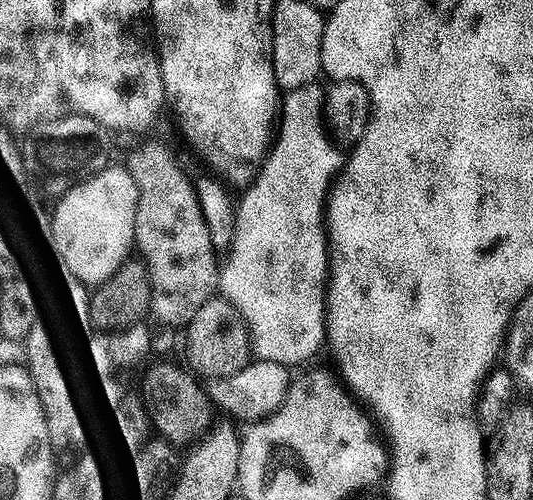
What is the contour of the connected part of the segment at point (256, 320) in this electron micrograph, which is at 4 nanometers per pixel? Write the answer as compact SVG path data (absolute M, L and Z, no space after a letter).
M318 81L310 82L309 84L305 84L301 88L297 88L296 90L288 90L286 91L285 97L281 102L281 117L277 122L277 133L274 135L271 149L267 152L267 161L263 163L259 168L259 173L255 176L255 181L251 183L250 186L246 187L245 193L247 194L242 199L241 197L237 202L237 209L235 211L235 233L232 235L231 245L229 247L229 253L231 256L226 258L225 263L221 268L221 290L226 297L232 299L236 306L239 307L243 312L244 318L247 320L247 325L251 328L251 337L253 339L253 354L256 359L262 360L264 362L277 362L280 364L292 364L291 362L307 362L311 357L314 356L315 353L318 352L322 346L325 346L327 342L327 288L329 285L329 243L327 241L327 232L325 229L325 203L328 199L328 195L331 192L332 183L335 182L337 175L341 170L344 169L345 163L345 154L344 151L341 152L337 147L334 146L336 143L333 141L332 135L329 133L329 127L325 121L325 90L324 87L319 87L320 83Z

